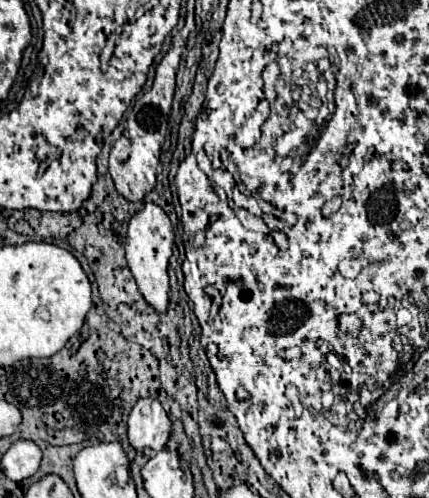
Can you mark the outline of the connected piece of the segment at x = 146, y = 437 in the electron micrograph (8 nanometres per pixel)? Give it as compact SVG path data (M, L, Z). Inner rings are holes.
M155 398L139 400L127 420L127 438L135 452L163 450L171 432L171 420Z

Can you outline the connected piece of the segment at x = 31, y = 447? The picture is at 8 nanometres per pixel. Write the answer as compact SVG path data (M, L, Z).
M19 440L5 452L1 460L1 470L9 480L21 482L31 478L39 470L39 462L41 450L37 448L37 444L29 440Z

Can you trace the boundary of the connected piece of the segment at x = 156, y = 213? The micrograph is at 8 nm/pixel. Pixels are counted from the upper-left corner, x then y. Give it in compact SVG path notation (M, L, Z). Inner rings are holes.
M147 202L143 206L143 210L139 210L129 222L127 242L125 242L129 268L135 276L139 292L143 294L147 304L151 304L161 314L165 314L167 308L169 308L169 274L167 274L167 266L169 266L169 258L173 254L173 240L175 240L175 236L173 236L171 220L153 202Z

